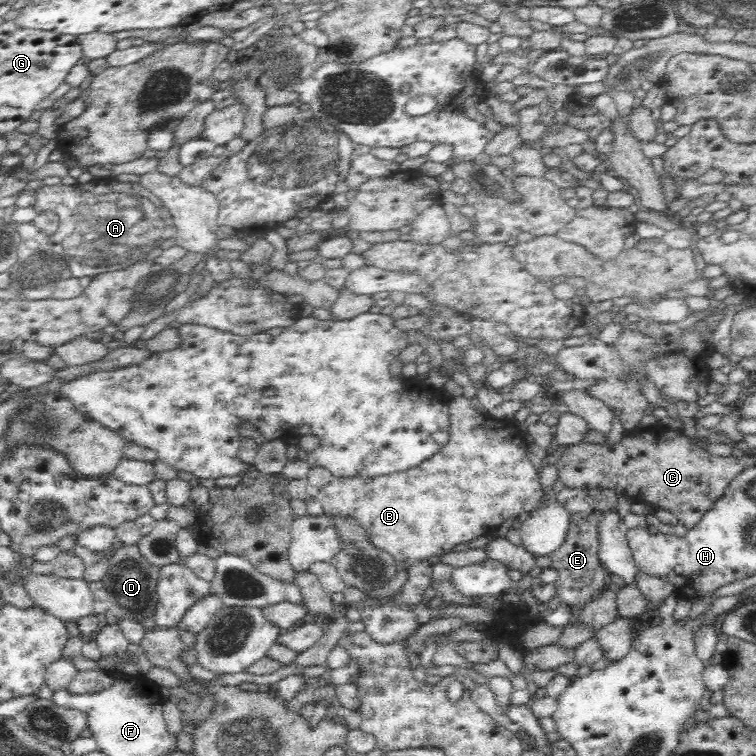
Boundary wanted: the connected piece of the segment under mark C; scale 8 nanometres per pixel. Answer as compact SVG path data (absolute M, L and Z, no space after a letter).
M658 422L643 430L626 430L618 444L572 445L558 459L556 467L559 479L568 488L612 489L636 502L649 503L656 509L672 512L690 530L700 522L710 506L724 496L733 478L754 465L748 456L738 458L709 454L702 444L692 442L682 431Z

